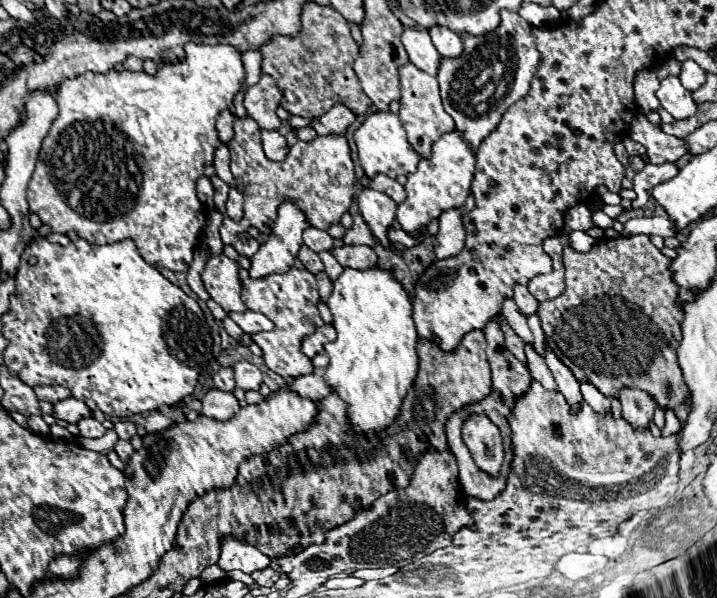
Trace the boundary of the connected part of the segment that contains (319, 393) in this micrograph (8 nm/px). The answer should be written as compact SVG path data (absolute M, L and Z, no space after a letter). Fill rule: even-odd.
M316 354L312 358L312 362L314 362L314 372L312 374L306 374L306 376L300 376L300 378L292 380L290 384L280 386L280 390L296 392L298 396L308 398L312 402L320 402L322 398L326 398L332 392L332 388L328 388L328 384L324 384L324 368L328 366L328 356Z

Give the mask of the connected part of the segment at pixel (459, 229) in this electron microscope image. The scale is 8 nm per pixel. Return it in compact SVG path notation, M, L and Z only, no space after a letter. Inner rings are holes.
M452 208L440 214L438 218L438 234L436 234L436 258L448 258L448 256L456 256L456 252L462 252L464 248L464 238L466 238L466 230L464 230L464 214L460 208Z

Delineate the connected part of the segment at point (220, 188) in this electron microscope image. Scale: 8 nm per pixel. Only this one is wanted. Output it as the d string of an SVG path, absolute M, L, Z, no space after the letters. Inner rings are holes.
M214 176L214 178L210 178L212 180L212 184L214 184L214 190L216 190L216 196L214 196L214 208L218 210L218 212L226 212L226 200L228 200L228 184L224 184L218 176Z

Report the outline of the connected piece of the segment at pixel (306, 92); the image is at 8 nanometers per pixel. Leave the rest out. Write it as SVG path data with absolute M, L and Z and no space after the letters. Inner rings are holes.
M308 2L302 8L300 36L276 36L260 46L262 70L276 76L280 90L284 92L282 106L296 116L320 118L336 102L348 106L356 114L366 114L372 100L364 94L360 80L354 72L354 60L358 58L358 46L350 34L348 22L332 6L324 8L316 2Z

